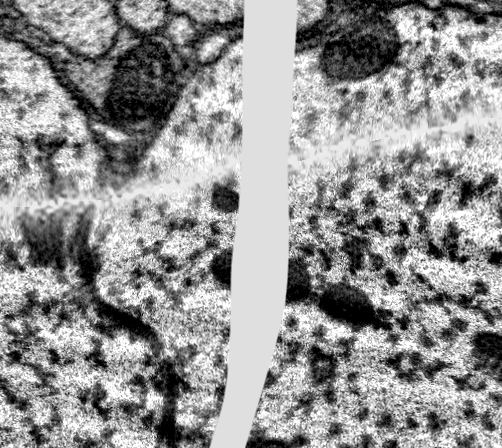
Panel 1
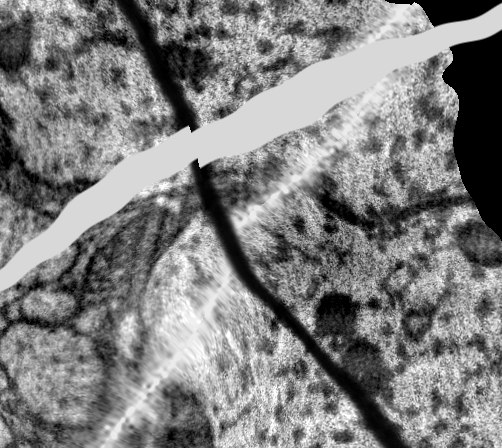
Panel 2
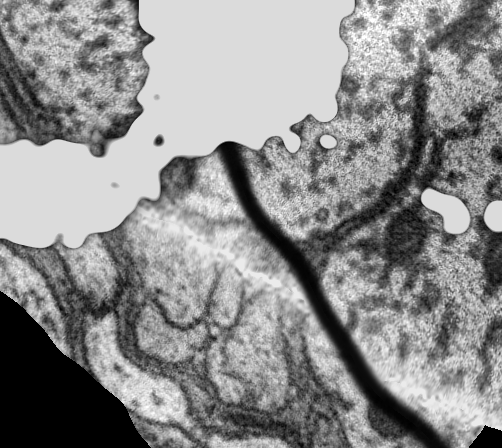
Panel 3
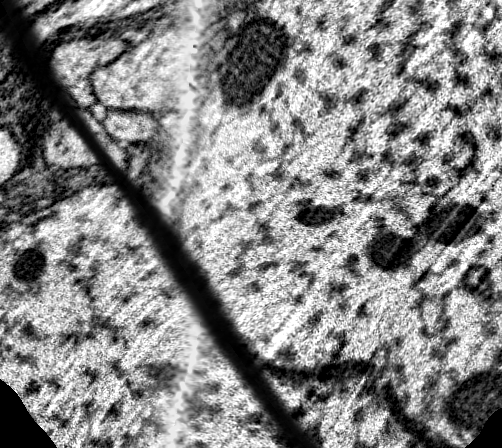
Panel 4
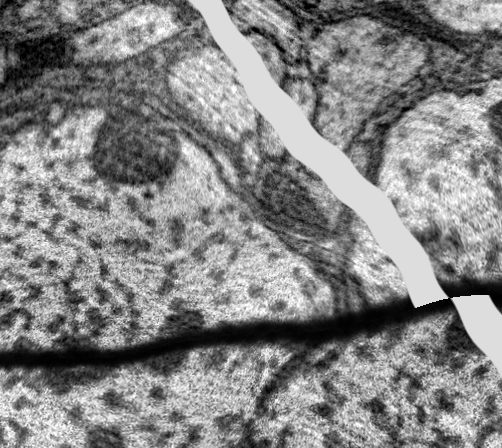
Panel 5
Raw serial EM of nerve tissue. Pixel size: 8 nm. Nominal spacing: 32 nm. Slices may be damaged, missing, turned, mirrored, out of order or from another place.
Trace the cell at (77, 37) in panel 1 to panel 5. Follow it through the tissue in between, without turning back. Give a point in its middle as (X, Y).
(360, 64)

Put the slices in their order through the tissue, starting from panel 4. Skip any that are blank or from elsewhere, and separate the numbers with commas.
4, 2, 1, 5, 3

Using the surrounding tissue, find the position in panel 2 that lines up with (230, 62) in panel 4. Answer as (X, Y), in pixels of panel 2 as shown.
(158, 426)

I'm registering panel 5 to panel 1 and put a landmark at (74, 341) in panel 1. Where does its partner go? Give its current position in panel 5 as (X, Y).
(354, 379)

